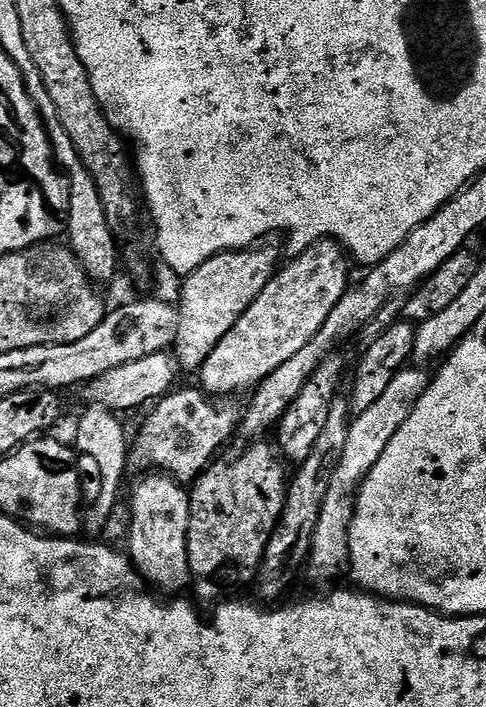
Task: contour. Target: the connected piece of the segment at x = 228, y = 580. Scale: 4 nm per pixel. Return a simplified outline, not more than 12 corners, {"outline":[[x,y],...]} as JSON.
{"outline":[[271,443],[191,485],[197,601],[259,569],[290,483]]}

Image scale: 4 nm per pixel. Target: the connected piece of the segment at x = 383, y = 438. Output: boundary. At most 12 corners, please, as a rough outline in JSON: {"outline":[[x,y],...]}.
{"outline":[[401,368],[351,417],[306,572],[332,580],[348,558],[360,483],[428,389]]}

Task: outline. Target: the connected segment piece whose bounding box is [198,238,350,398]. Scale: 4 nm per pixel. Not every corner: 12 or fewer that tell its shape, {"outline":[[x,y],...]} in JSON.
{"outline":[[317,240],[214,346],[198,384],[251,389],[316,336],[350,260]]}

